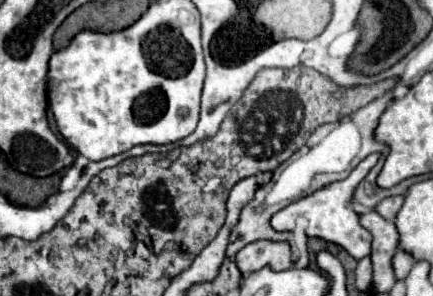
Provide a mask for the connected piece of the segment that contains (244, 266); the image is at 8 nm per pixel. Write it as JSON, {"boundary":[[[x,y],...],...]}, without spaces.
{"boundary":[[[255,241],[237,253],[237,269],[243,275],[259,271],[261,267],[271,267],[273,271],[287,271],[293,267],[289,243]]]}

